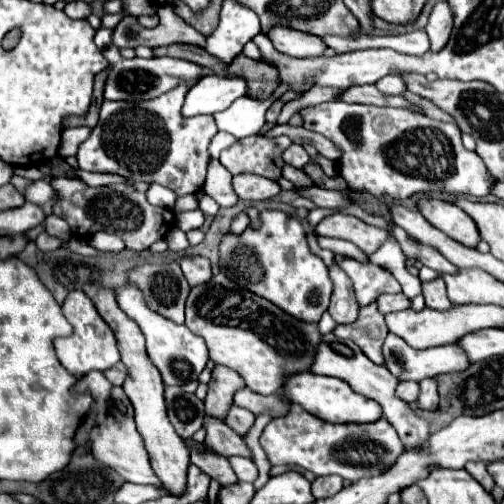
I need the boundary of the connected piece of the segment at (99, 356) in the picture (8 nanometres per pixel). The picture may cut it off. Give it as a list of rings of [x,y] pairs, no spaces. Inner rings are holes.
[[[71,290],[63,302],[63,314],[69,320],[69,324],[73,326],[73,334],[67,338],[59,338],[53,340],[55,352],[59,362],[75,376],[85,376],[91,370],[107,370],[111,366],[115,366],[119,362],[119,350],[117,350],[117,342],[115,336],[111,334],[111,328],[103,322],[103,318],[97,316],[97,310],[93,306],[93,302],[85,296],[83,290]]]

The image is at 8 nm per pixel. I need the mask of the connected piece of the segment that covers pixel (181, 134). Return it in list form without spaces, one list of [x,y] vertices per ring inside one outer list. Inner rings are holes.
[[[181,82],[171,92],[153,98],[153,100],[141,100],[141,102],[109,102],[105,100],[101,104],[99,112],[99,124],[91,130],[91,136],[79,146],[77,160],[81,170],[89,172],[113,172],[119,174],[131,182],[157,182],[161,186],[171,188],[177,196],[195,194],[205,184],[205,172],[209,164],[209,142],[217,134],[217,126],[213,116],[191,116],[185,118],[181,114],[185,94],[189,88],[195,86],[195,82]]]

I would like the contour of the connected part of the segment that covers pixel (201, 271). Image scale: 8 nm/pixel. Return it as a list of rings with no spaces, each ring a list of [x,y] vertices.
[[[189,256],[183,258],[183,274],[189,282],[189,286],[197,286],[207,282],[213,274],[211,274],[211,262],[203,256]]]

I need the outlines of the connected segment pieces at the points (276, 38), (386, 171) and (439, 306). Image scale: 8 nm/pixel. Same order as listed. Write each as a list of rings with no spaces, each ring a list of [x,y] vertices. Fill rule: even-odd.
[[[273,26],[267,32],[267,38],[271,40],[271,44],[275,46],[277,52],[293,56],[293,58],[307,58],[307,56],[317,58],[327,50],[327,46],[321,42],[321,38],[303,34],[299,30],[287,28],[287,26]]]
[[[341,100],[307,106],[301,108],[299,114],[303,118],[303,128],[327,136],[341,148],[343,156],[339,160],[339,174],[347,180],[349,188],[365,190],[379,200],[385,194],[389,194],[393,200],[403,200],[419,192],[449,192],[449,194],[469,194],[481,198],[489,194],[491,182],[497,182],[497,178],[487,170],[477,152],[469,152],[463,146],[461,130],[453,122],[431,120],[423,114],[415,114],[413,110],[403,108],[347,104]]]
[[[435,278],[431,282],[423,282],[423,296],[425,296],[425,302],[429,308],[435,308],[435,310],[449,310],[451,308],[451,302],[445,292],[445,282],[441,278]]]

